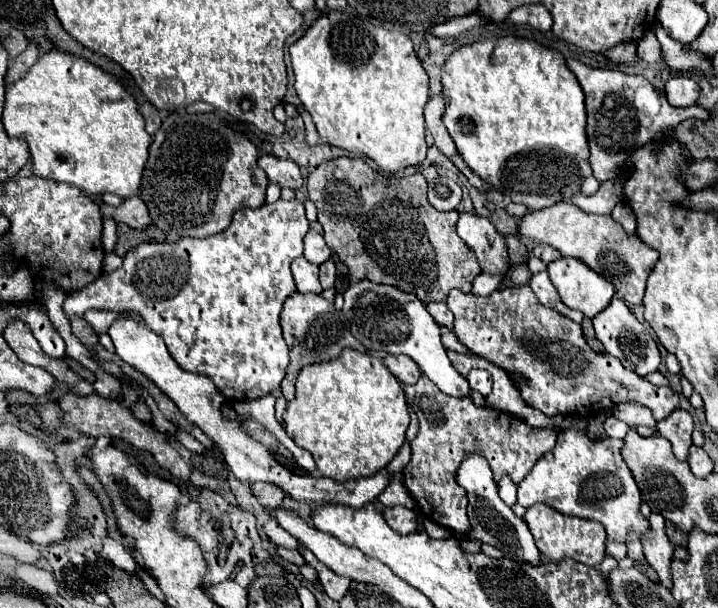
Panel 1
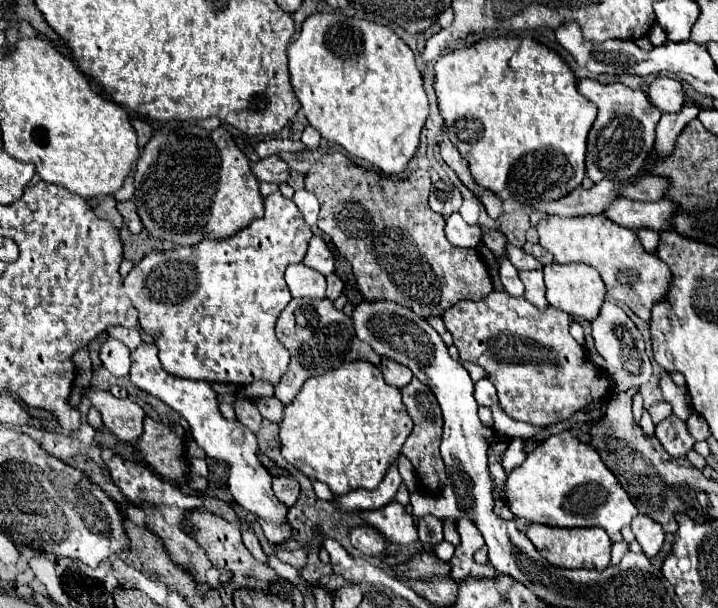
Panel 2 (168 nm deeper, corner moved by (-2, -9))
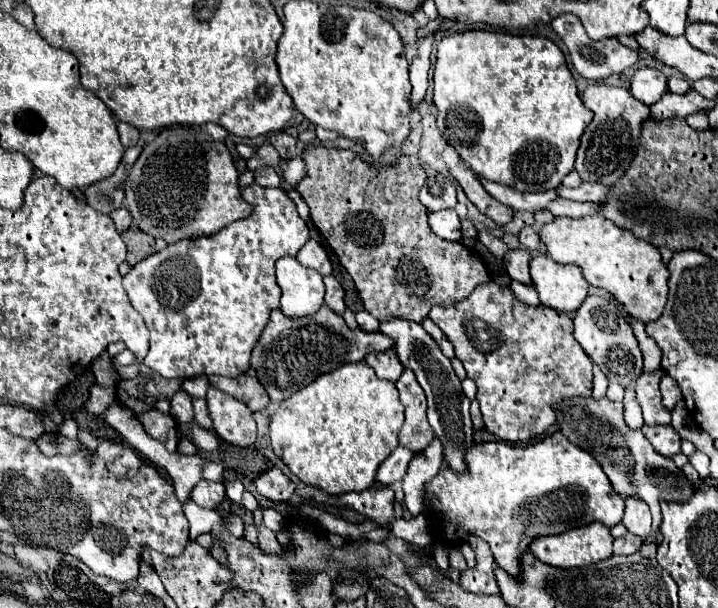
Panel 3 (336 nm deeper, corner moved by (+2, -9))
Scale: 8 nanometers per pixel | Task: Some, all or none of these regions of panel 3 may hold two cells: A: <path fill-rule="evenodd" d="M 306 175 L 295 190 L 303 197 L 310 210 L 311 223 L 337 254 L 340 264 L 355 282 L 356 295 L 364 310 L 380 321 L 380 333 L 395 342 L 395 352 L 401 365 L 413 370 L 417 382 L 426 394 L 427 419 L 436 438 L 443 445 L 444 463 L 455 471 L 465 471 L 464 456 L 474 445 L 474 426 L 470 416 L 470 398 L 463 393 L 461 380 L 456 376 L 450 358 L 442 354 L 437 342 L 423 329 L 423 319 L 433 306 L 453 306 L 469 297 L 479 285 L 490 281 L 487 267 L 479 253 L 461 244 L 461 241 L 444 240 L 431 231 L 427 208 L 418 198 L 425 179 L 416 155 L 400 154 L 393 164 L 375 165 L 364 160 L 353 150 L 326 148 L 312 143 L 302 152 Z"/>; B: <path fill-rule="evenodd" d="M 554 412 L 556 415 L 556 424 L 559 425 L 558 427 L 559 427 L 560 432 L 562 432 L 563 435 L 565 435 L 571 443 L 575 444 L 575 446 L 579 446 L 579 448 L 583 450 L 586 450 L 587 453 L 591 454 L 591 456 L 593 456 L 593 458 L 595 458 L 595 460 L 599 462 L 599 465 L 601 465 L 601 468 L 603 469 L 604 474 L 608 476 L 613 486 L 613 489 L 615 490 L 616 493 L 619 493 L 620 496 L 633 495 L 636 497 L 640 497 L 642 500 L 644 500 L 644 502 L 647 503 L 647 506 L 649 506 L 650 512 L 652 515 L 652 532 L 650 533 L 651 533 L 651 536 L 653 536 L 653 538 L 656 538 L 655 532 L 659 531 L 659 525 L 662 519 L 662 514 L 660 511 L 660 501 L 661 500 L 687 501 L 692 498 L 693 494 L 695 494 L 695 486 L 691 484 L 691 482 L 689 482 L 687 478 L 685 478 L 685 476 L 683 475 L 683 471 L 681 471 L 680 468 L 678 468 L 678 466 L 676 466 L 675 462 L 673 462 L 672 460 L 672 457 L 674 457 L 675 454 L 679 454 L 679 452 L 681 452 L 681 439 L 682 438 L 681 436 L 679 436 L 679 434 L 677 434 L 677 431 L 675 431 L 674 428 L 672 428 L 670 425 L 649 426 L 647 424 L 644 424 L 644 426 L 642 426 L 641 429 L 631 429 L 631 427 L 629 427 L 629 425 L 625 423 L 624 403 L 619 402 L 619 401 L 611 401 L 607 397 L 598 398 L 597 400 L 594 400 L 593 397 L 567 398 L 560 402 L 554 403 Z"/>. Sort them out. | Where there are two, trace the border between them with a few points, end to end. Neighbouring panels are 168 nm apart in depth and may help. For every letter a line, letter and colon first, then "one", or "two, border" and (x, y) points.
A: two, border (381, 323), (395, 317), (411, 319), (421, 323)
B: two, border (641, 429), (646, 440), (656, 451), (665, 457), (671, 458)

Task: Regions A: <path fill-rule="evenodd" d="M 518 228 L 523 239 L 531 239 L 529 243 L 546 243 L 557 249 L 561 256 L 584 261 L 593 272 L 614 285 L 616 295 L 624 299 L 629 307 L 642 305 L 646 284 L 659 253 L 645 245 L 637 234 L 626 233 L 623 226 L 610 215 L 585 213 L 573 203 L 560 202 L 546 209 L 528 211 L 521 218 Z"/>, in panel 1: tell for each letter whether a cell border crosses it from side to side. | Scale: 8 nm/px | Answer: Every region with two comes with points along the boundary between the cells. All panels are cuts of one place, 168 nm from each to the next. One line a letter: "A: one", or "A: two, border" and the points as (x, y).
A: one

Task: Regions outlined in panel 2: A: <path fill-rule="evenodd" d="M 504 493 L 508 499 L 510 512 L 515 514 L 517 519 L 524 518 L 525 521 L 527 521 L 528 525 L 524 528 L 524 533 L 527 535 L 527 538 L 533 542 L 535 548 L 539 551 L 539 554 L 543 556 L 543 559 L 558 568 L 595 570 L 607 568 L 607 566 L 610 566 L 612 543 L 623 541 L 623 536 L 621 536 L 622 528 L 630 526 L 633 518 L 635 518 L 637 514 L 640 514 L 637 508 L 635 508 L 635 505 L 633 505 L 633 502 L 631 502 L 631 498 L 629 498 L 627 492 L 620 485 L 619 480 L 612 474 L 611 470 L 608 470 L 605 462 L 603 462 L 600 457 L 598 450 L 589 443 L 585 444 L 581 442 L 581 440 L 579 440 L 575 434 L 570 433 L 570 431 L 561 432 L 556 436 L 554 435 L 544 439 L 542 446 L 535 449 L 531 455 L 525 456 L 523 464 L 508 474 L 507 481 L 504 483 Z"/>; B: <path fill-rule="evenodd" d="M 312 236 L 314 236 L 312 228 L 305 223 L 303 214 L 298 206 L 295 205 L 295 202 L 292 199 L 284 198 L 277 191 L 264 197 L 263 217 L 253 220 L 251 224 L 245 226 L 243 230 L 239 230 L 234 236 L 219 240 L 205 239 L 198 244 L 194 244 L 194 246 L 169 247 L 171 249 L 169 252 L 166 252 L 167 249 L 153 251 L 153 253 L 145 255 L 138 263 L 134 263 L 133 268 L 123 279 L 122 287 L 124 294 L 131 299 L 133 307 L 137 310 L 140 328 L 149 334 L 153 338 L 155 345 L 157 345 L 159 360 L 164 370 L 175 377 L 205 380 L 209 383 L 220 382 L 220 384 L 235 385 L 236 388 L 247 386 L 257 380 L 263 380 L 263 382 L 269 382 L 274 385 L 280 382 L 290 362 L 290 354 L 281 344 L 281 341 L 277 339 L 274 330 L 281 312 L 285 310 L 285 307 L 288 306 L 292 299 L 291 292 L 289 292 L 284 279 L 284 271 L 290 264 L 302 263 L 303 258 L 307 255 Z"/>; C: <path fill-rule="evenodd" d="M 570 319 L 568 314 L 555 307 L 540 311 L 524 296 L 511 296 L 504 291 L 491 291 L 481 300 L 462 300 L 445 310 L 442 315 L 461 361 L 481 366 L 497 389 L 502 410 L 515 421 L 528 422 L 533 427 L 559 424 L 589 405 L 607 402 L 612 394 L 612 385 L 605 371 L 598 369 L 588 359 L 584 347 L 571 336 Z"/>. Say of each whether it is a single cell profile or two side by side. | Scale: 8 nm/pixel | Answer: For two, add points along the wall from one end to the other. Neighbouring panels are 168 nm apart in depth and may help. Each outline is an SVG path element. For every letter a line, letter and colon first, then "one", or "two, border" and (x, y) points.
A: two, border (528, 524), (535, 522), (557, 525), (559, 527), (598, 526), (606, 533), (611, 543)
B: one
C: one

